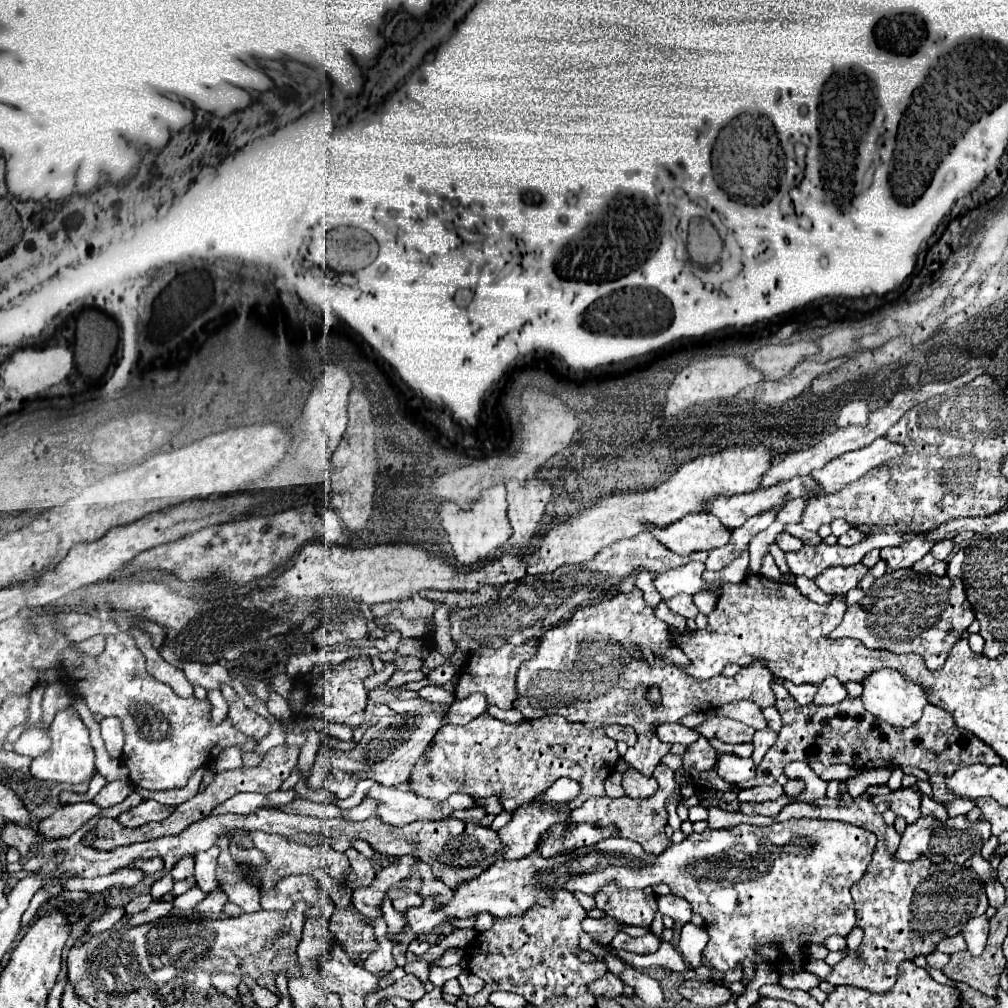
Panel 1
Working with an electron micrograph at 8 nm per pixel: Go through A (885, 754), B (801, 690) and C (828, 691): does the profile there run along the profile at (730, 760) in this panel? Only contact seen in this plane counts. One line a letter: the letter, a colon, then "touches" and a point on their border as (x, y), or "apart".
A: touches (749, 779)
B: apart
C: apart

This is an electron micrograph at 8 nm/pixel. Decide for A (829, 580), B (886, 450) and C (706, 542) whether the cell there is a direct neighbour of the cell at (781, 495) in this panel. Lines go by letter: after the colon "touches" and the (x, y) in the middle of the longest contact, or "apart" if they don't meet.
A: apart
B: touches (814, 484)
C: touches (718, 520)

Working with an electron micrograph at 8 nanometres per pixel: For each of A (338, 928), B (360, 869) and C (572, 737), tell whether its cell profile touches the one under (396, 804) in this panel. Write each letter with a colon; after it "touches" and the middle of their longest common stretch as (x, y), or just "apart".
A: apart
B: apart
C: touches (444, 799)

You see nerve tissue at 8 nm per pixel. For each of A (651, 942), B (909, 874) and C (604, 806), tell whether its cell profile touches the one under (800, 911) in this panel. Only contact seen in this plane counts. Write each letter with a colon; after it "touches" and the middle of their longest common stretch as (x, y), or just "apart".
A: apart
B: touches (851, 823)
C: touches (642, 847)

